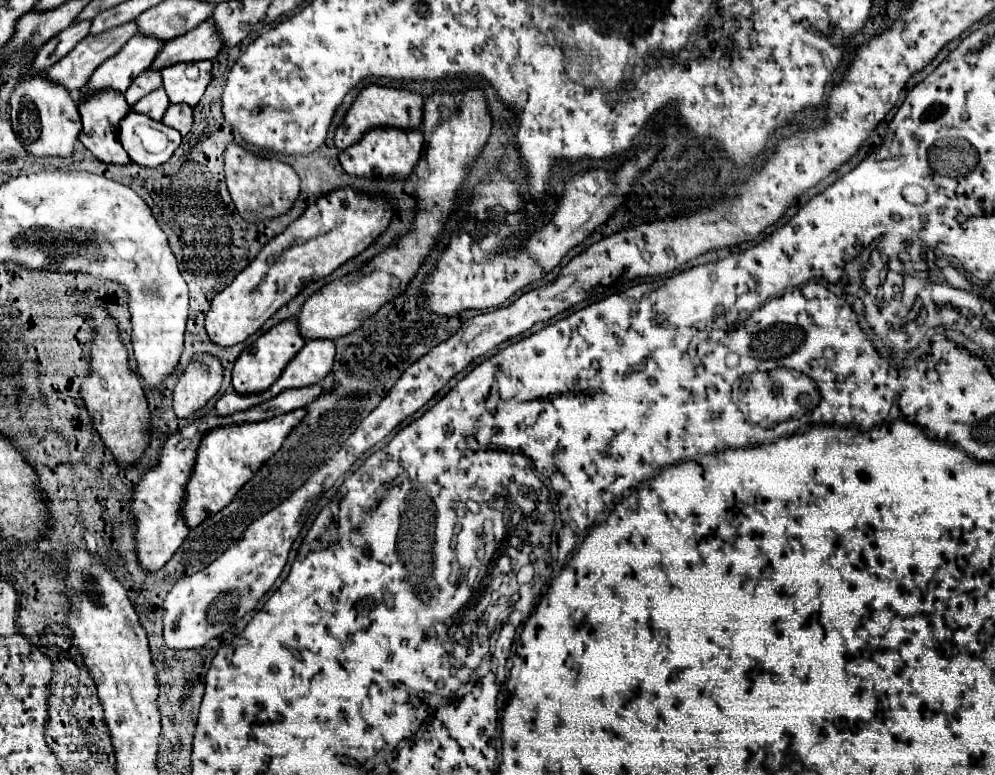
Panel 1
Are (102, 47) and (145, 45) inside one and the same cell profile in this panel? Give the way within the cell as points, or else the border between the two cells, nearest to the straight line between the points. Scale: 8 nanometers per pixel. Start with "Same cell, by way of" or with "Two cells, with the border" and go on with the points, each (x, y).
Two cells, with the border (79, 90), (85, 86), (93, 72), (107, 58), (117, 54), (136, 35)

